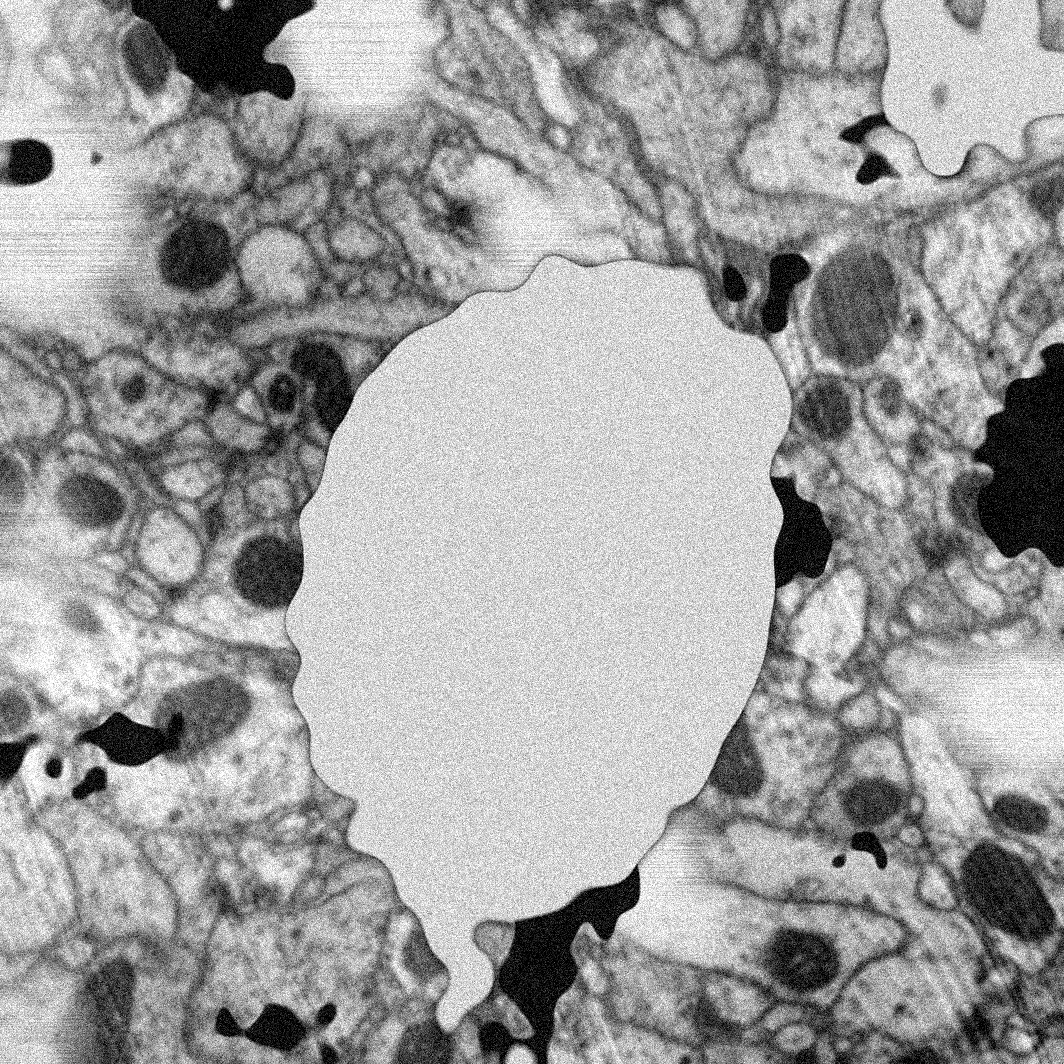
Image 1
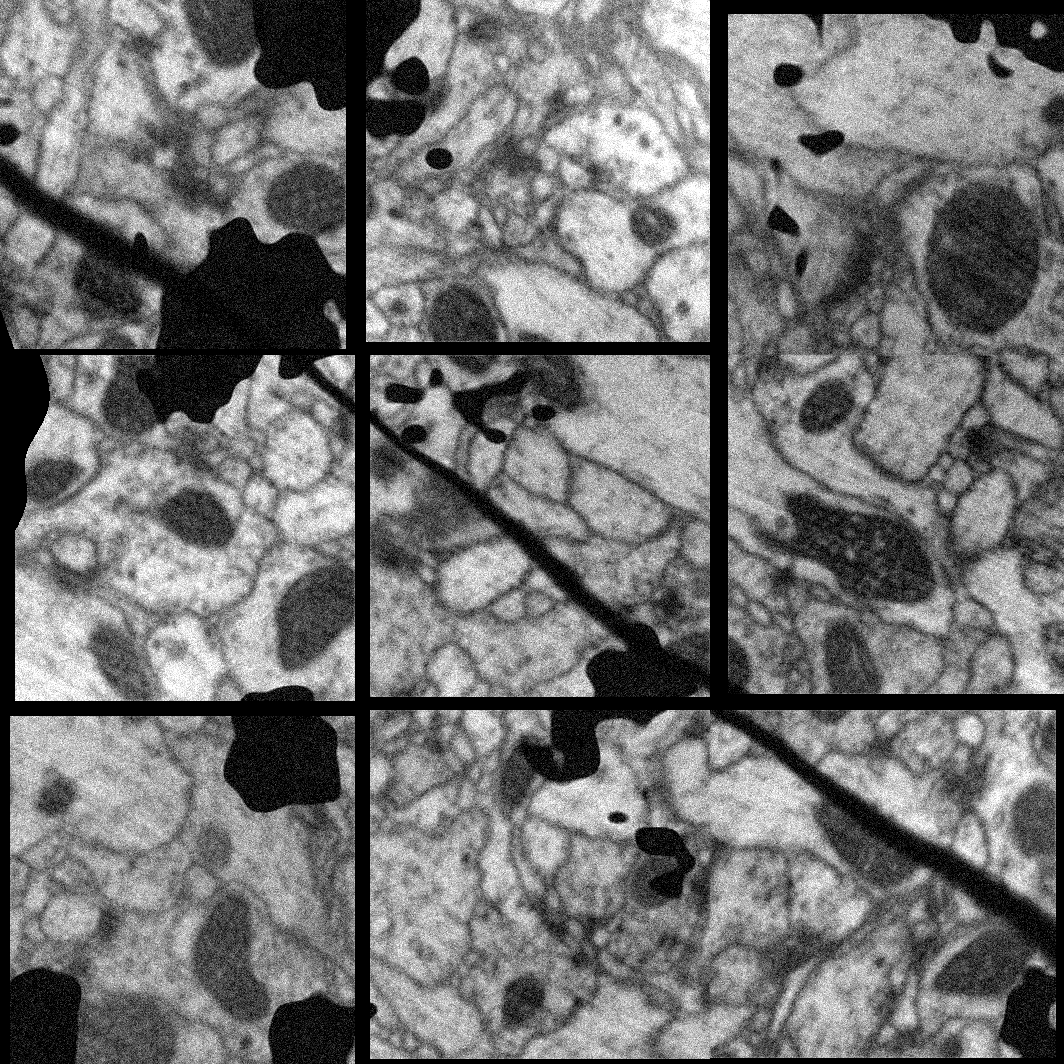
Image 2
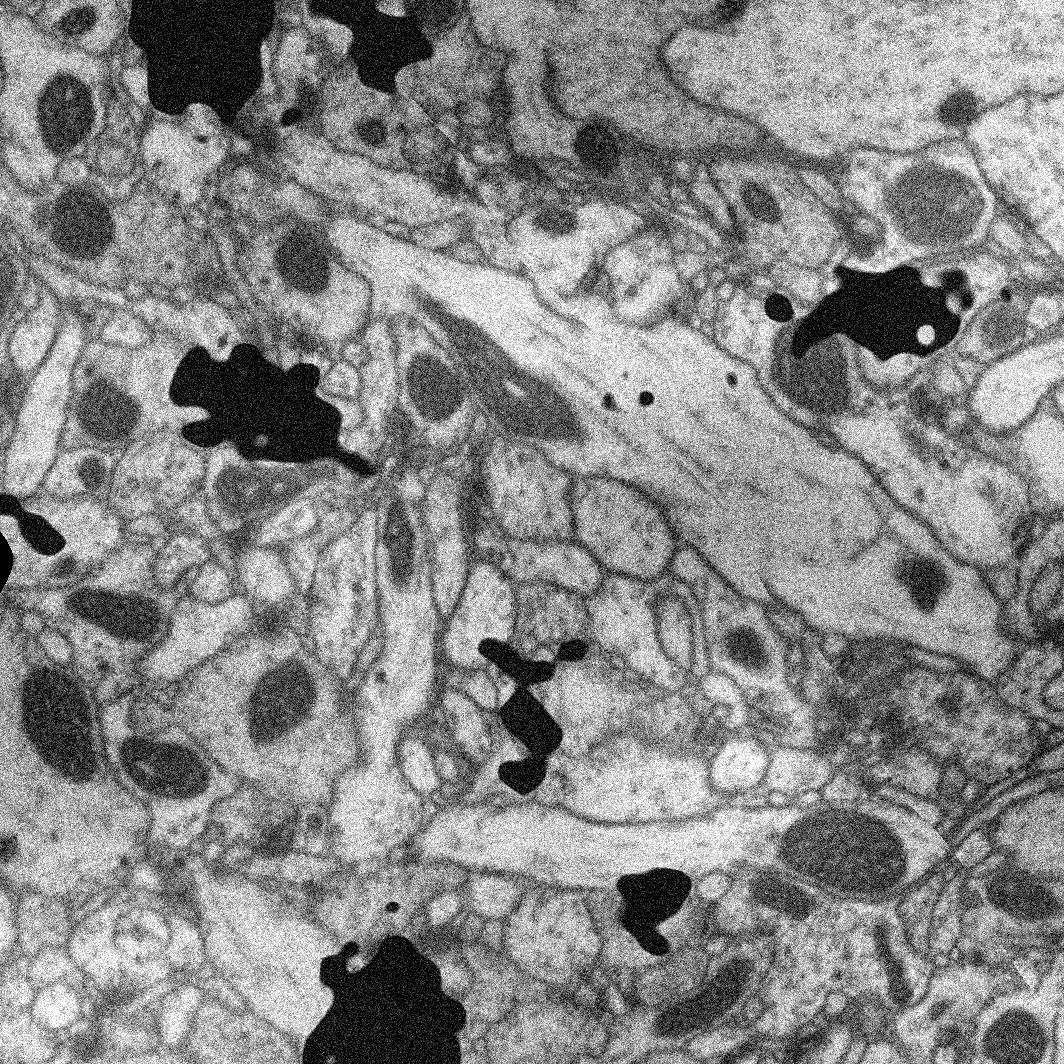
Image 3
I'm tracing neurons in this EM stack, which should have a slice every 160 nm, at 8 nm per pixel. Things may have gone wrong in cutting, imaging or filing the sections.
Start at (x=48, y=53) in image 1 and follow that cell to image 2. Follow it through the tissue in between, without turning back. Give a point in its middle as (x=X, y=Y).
(x=128, y=9)

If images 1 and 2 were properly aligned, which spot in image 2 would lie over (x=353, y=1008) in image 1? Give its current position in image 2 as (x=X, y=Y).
(x=454, y=956)

